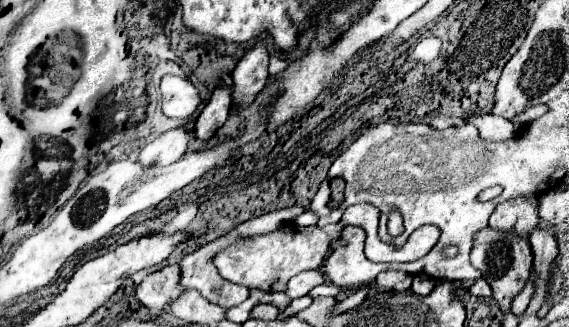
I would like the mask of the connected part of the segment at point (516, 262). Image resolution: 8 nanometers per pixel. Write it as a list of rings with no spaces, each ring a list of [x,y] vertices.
[[[492,226],[482,228],[474,236],[474,246],[472,246],[472,252],[470,252],[470,260],[472,260],[472,266],[476,270],[480,270],[484,280],[490,284],[492,296],[496,298],[500,308],[510,310],[512,298],[526,284],[528,272],[532,268],[532,250],[530,250],[528,238],[512,236],[510,232],[496,232],[496,228],[492,228]]]

